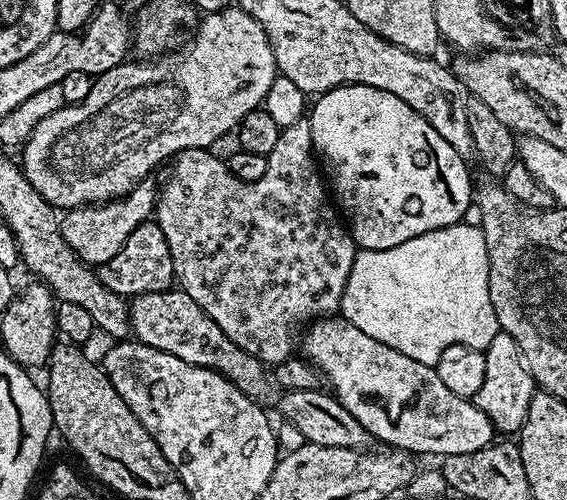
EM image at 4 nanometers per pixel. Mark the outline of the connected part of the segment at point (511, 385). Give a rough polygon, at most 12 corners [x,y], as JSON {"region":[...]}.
{"region":[[510,333],[490,341],[474,397],[497,432],[519,432],[538,388]]}

